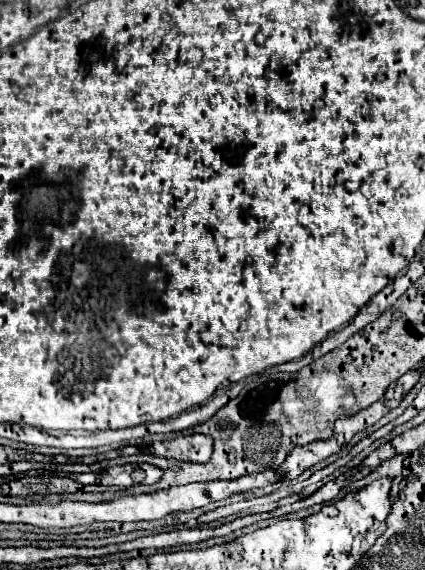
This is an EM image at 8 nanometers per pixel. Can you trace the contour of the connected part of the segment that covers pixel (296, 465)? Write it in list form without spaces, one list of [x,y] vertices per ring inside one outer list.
[[[310,442],[310,444],[306,444],[306,446],[294,448],[294,450],[286,456],[284,464],[278,466],[278,470],[274,470],[274,474],[280,476],[280,478],[284,478],[284,470],[286,470],[286,472],[292,472],[290,478],[296,478],[298,474],[302,474],[304,470],[308,470],[308,468],[312,468],[312,466],[314,466],[314,444]]]

